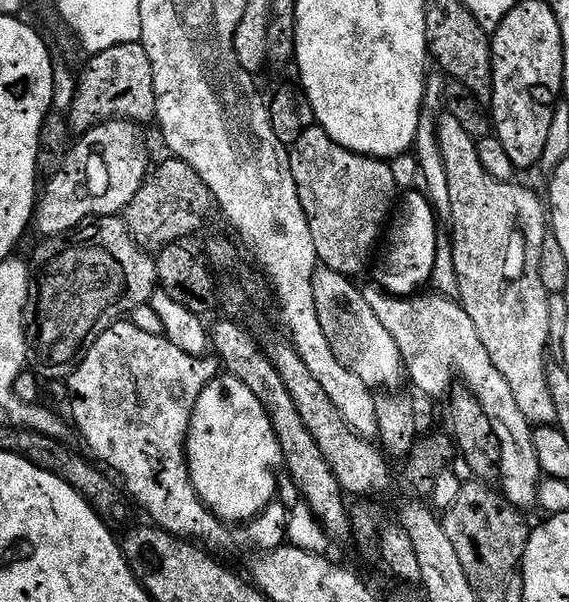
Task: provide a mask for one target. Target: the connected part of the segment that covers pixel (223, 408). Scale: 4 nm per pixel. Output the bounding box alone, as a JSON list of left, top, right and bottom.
[186,374,282,522]

